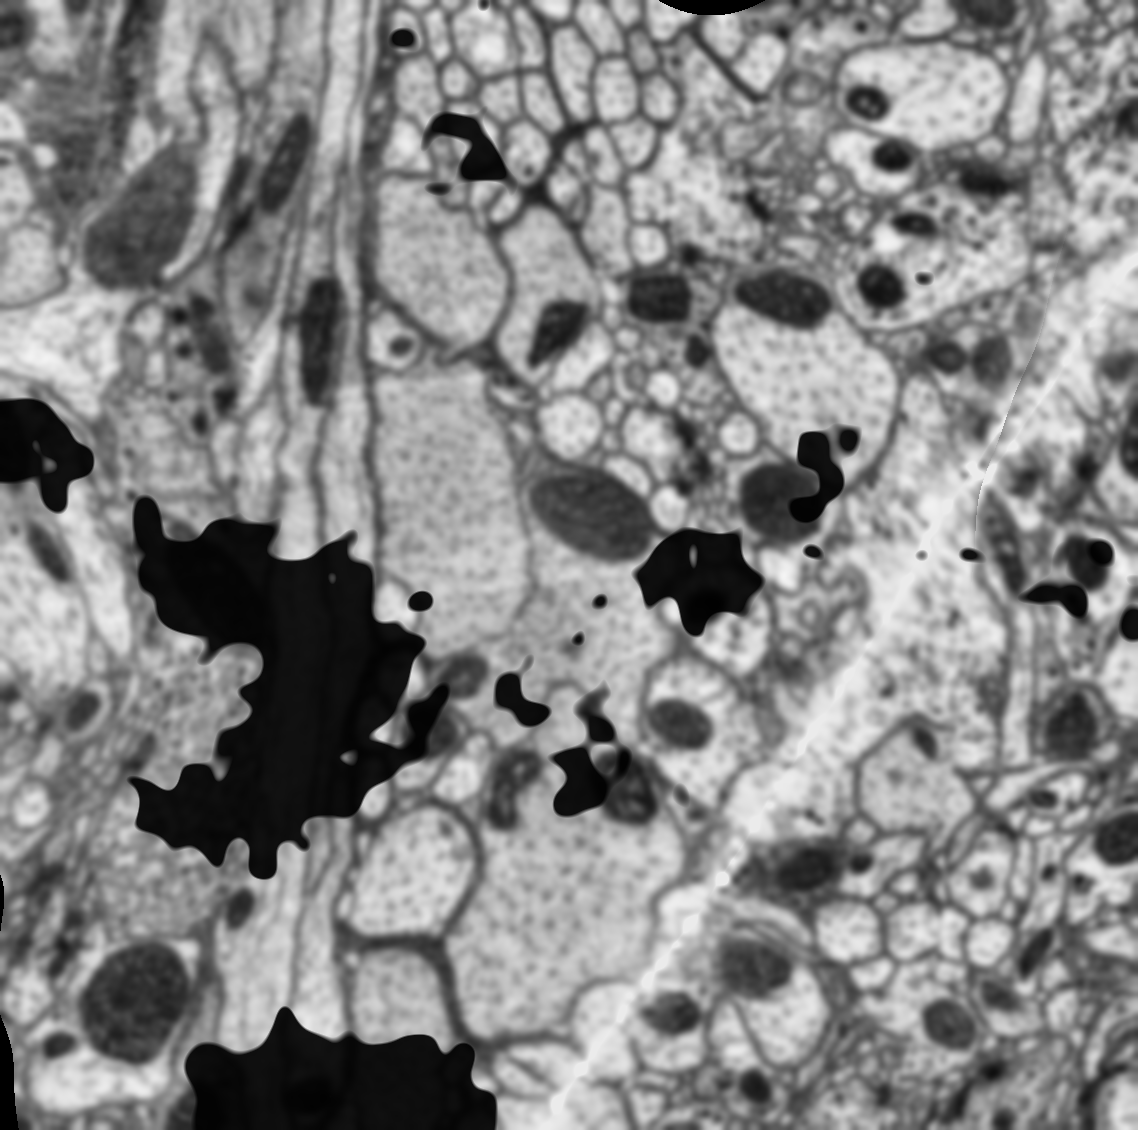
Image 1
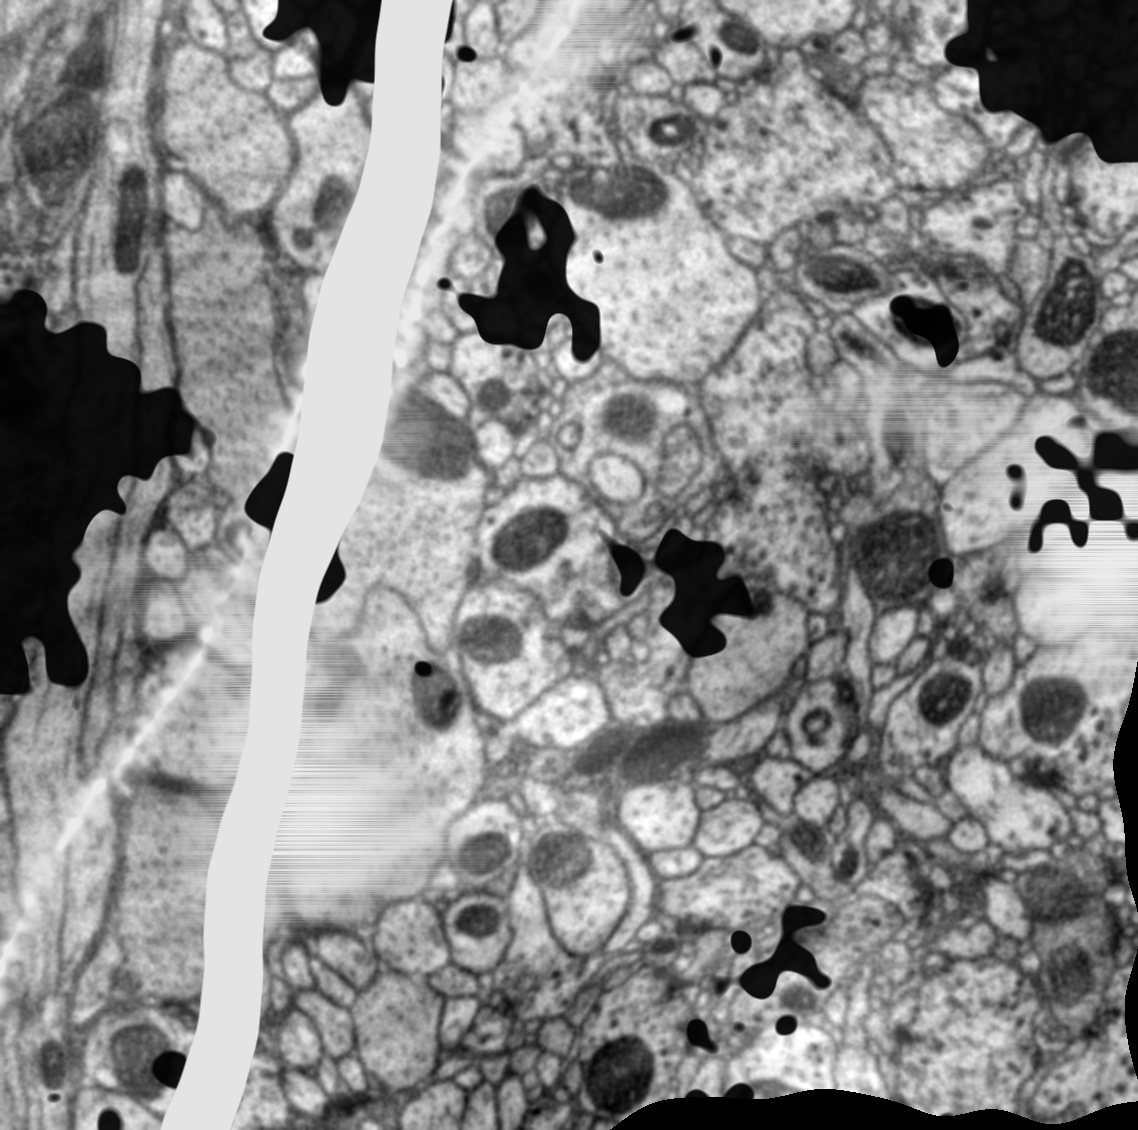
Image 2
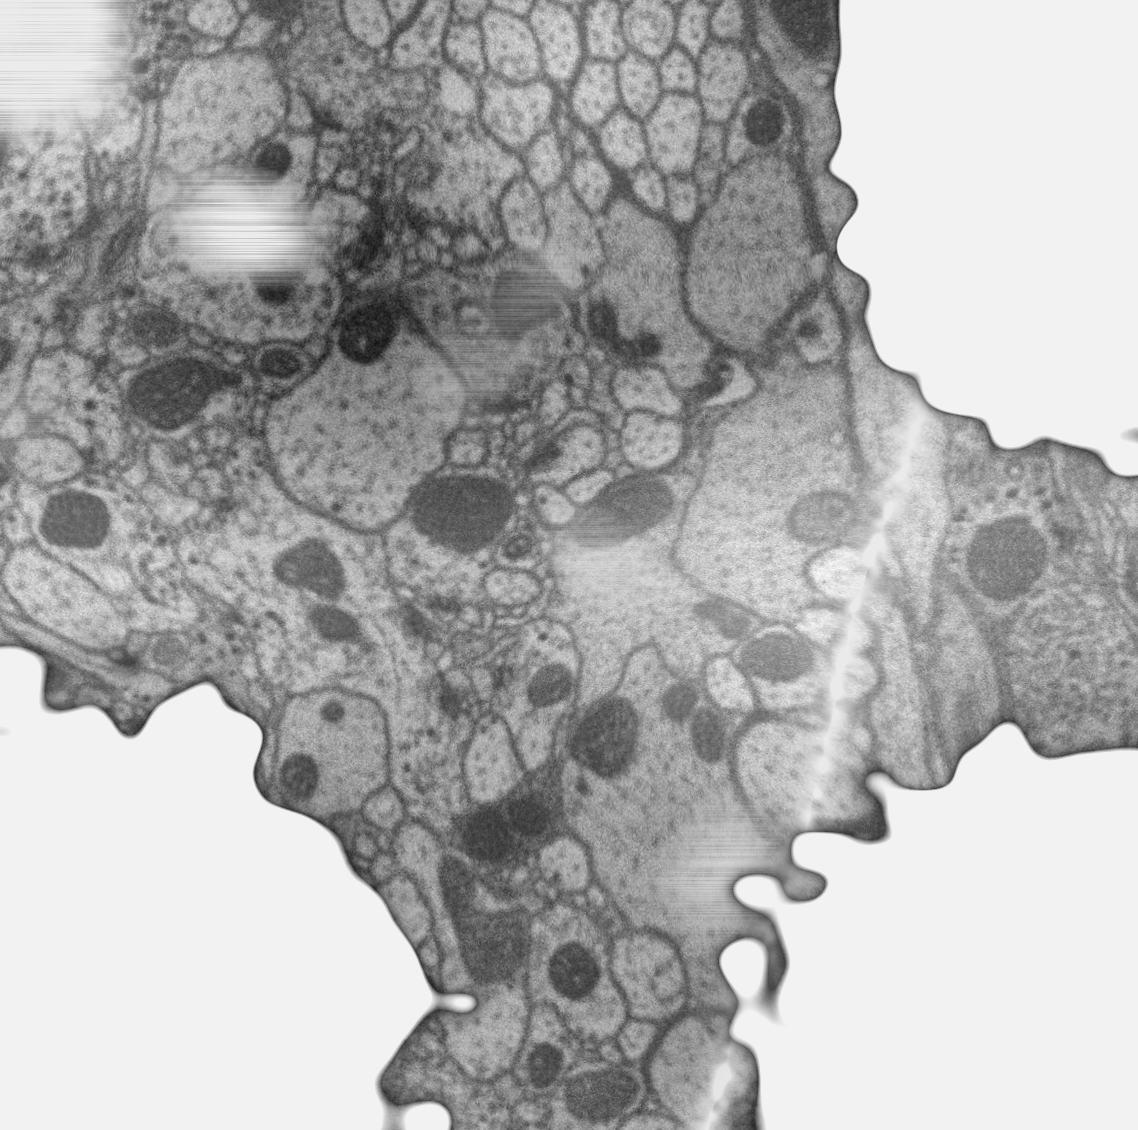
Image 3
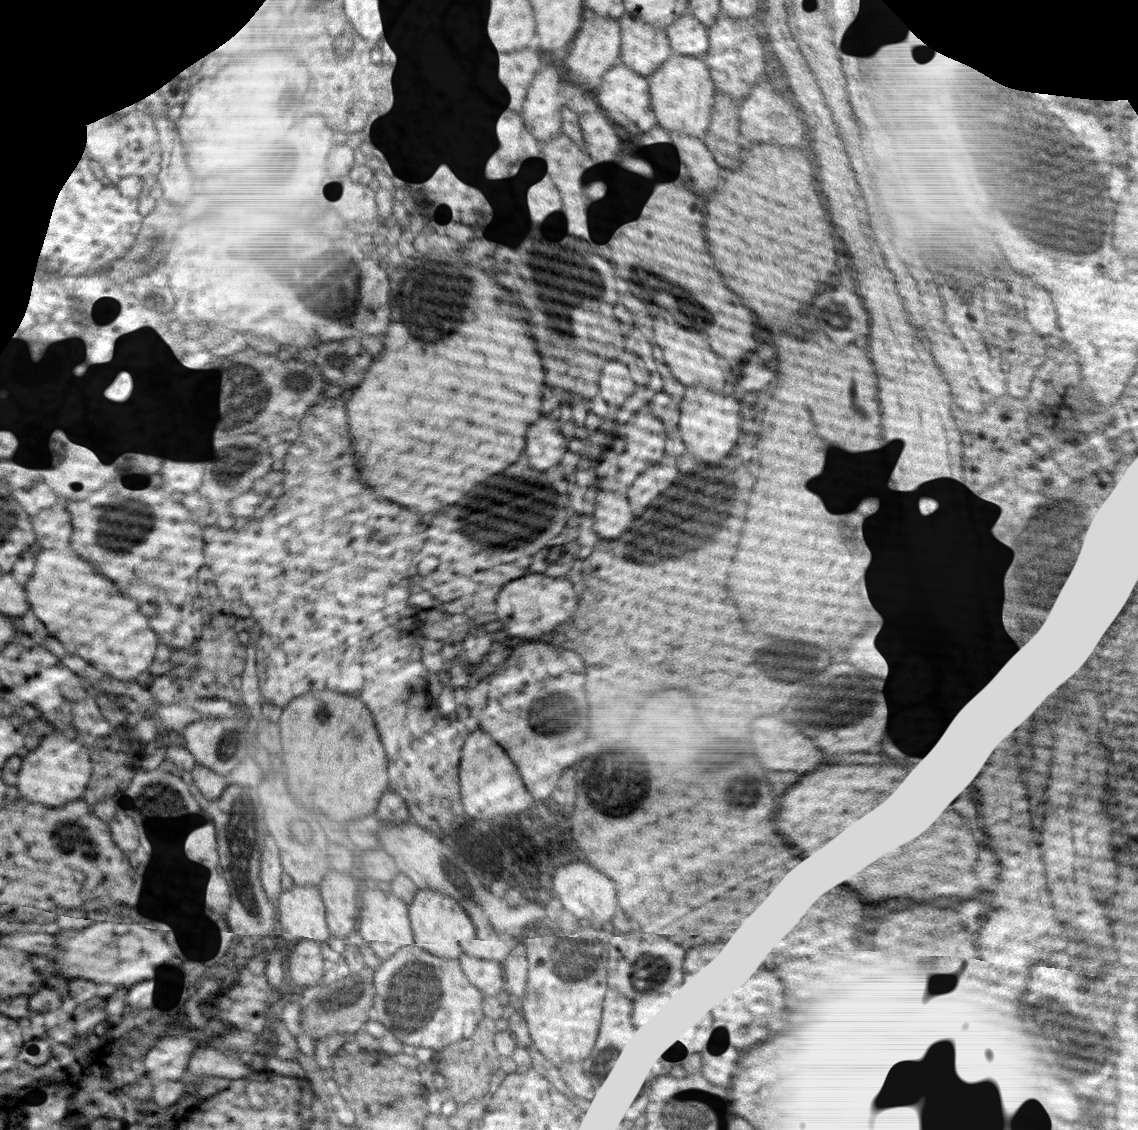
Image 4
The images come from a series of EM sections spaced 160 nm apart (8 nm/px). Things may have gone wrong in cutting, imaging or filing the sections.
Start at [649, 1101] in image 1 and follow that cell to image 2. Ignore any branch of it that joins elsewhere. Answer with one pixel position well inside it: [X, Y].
[457, 1016]

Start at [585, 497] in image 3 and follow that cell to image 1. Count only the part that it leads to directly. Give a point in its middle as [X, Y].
[617, 465]

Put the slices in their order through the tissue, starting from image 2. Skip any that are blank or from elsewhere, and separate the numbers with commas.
2, 1, 4, 3

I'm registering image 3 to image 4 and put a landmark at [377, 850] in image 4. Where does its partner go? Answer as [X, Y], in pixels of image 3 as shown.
[370, 829]

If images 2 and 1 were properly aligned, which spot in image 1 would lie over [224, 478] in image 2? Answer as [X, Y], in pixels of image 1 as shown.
[431, 627]

